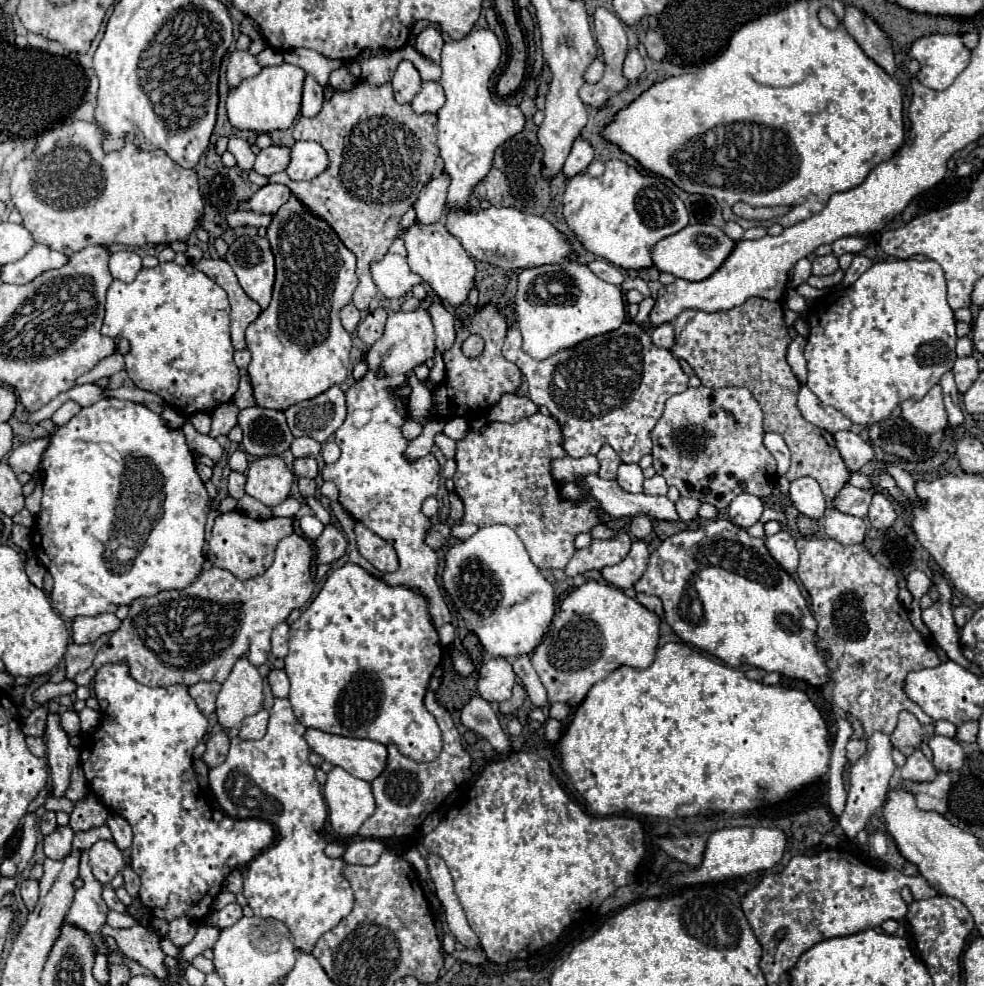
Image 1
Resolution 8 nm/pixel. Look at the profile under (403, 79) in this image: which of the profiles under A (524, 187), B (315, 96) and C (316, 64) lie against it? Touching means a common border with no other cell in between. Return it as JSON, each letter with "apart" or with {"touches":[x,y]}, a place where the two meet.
{"A":"apart","B":"apart","C":"apart"}

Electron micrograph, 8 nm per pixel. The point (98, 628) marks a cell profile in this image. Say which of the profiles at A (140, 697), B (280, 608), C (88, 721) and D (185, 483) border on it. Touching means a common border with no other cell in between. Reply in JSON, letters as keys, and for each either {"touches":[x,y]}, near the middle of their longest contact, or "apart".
{"A":"apart","B":{"touches":[117,628]},"C":"apart","D":{"touches":[92,616]}}

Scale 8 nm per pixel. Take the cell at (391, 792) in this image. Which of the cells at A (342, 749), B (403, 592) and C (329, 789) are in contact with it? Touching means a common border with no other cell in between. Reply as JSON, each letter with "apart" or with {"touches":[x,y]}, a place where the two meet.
{"A":{"touches":[383,764]},"B":{"touches":[440,730]},"C":{"touches":[374,808]}}

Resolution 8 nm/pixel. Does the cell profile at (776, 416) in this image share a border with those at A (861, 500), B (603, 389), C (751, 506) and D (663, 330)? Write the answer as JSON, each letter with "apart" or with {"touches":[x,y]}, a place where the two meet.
{"A":{"touches":[838,494]},"B":{"touches":[674,355]},"C":"apart","D":{"touches":[673,336]}}

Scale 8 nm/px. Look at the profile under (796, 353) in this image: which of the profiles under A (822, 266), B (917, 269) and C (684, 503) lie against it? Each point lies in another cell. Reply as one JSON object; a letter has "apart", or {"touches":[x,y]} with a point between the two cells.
{"A":"apart","B":{"touches":[805,360]},"C":"apart"}

